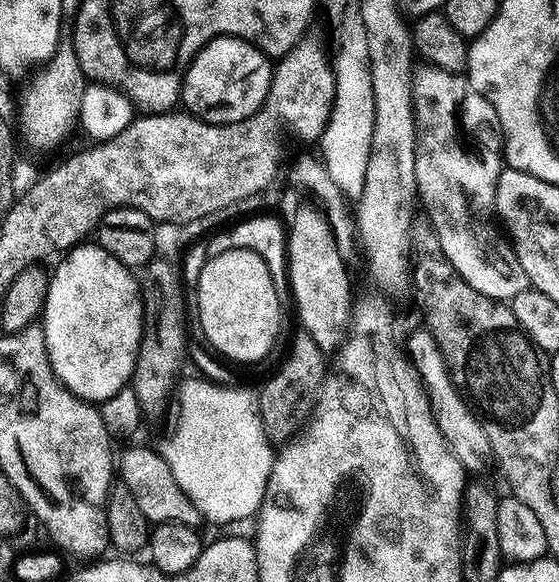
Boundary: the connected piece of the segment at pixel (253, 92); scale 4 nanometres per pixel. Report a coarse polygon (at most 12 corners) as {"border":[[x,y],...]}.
{"border":[[216,37],[184,72],[180,101],[211,125],[267,102],[269,57]]}

